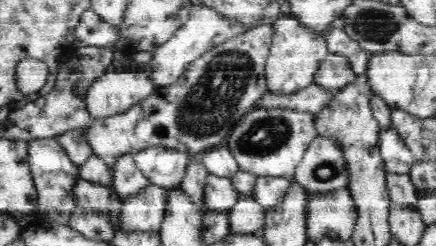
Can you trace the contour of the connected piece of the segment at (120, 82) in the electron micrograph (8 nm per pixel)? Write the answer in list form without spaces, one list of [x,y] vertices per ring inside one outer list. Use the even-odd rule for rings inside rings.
[[[115,68],[90,84],[84,93],[83,105],[94,122],[103,121],[129,111],[153,95],[156,88],[147,71],[125,72]]]

